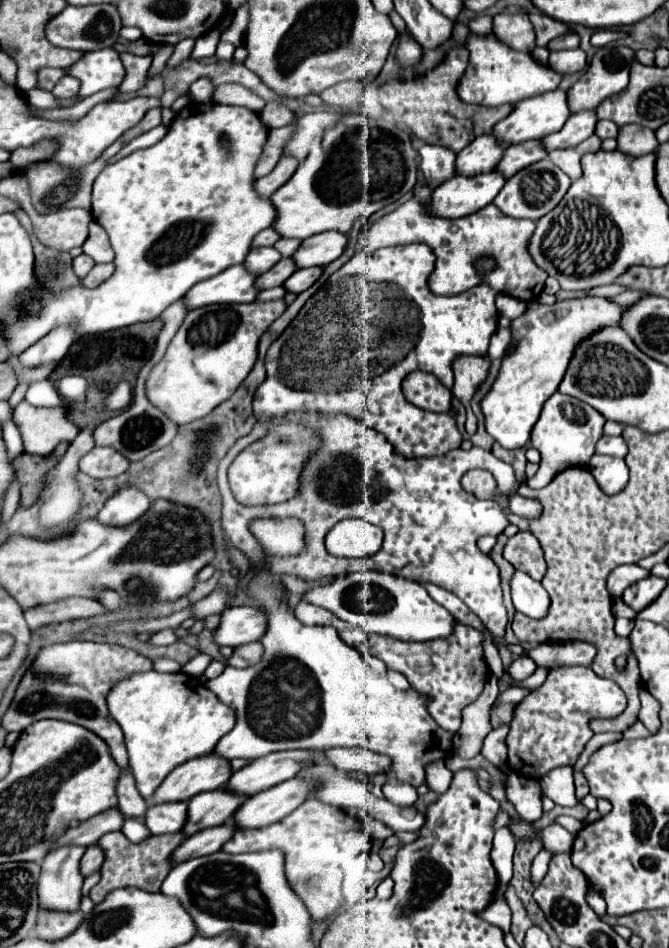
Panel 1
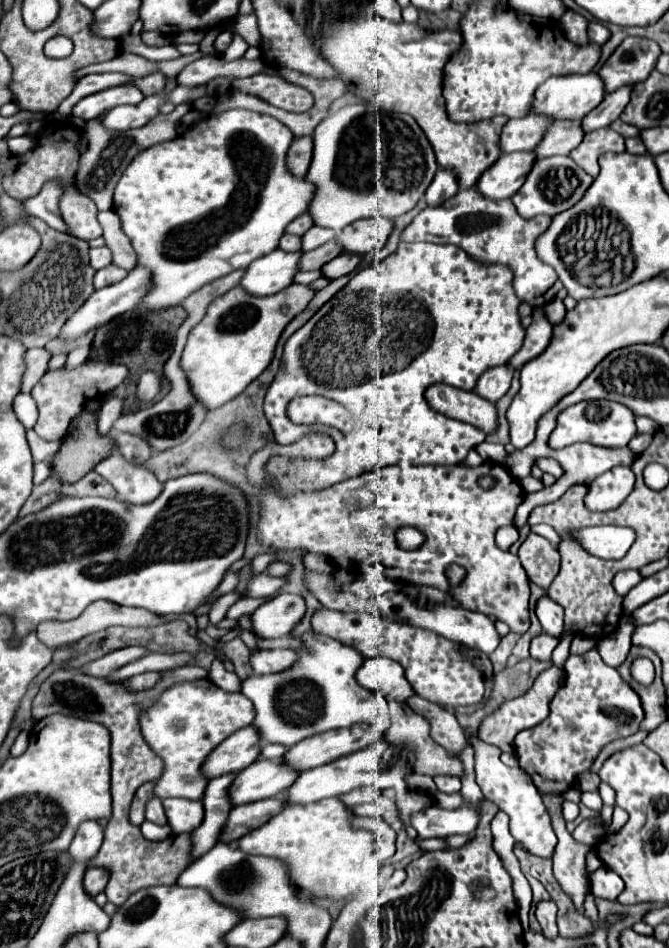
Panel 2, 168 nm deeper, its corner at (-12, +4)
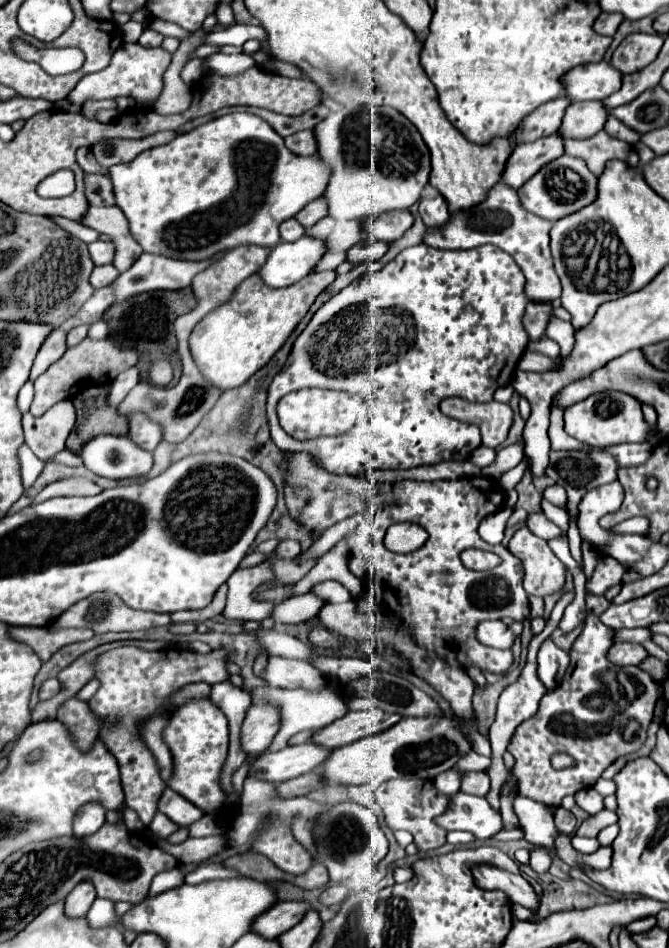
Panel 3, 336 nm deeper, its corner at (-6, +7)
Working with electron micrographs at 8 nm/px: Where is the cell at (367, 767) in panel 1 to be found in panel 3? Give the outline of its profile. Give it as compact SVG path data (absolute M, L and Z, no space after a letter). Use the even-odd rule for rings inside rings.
M461 770L461 792L485 796L489 792L489 776L485 772L467 772Z

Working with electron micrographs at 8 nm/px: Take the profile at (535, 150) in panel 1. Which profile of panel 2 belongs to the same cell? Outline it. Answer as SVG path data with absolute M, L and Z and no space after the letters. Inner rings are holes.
M555 121L539 147L535 149L537 159L553 157L553 155L569 155L571 149L583 141L585 133L581 129L581 121Z

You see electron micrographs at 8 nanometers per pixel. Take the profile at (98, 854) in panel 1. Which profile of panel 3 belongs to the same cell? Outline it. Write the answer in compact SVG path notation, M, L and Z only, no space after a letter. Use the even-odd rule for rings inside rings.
M83 880L73 888L73 892L65 898L65 914L71 918L85 916L95 900L95 886L89 880Z

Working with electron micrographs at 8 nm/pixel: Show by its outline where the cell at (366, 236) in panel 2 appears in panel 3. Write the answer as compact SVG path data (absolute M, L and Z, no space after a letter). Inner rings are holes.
M383 212L377 218L365 218L363 220L363 228L367 230L367 234L375 240L381 242L393 242L399 236L403 236L403 232L413 224L413 216L409 212Z

